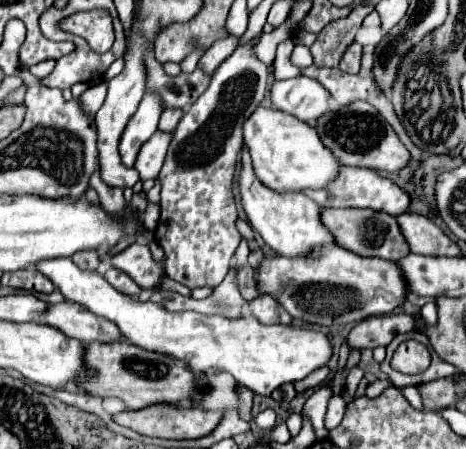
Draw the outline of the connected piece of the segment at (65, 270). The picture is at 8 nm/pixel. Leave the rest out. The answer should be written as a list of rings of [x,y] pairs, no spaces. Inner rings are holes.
[[[71,258],[41,260],[35,264],[35,270],[43,272],[43,276],[55,284],[65,300],[81,304],[91,314],[117,324],[121,336],[131,344],[181,360],[195,374],[207,374],[209,370],[215,374],[227,372],[237,382],[261,396],[269,396],[285,382],[303,380],[313,370],[325,366],[331,358],[331,344],[327,336],[315,330],[283,324],[265,326],[255,320],[255,316],[229,320],[223,316],[205,316],[199,312],[169,312],[163,308],[163,304],[151,300],[139,302],[117,292],[101,274],[81,270],[73,264]]]

